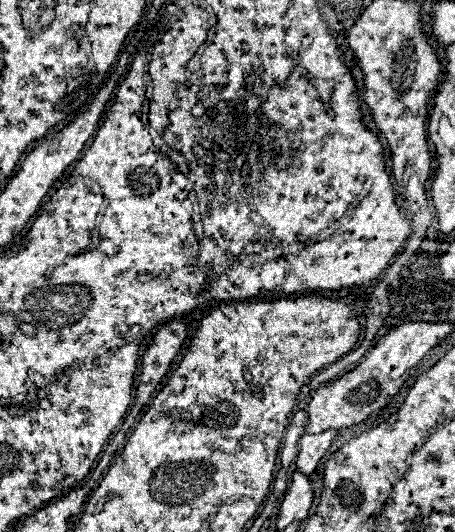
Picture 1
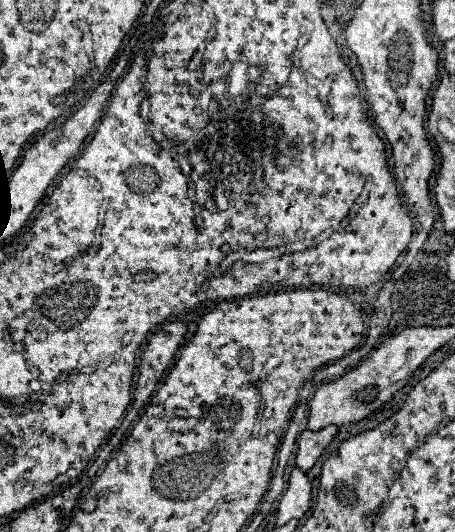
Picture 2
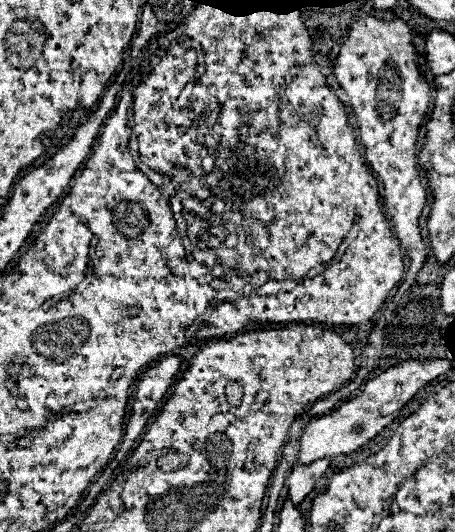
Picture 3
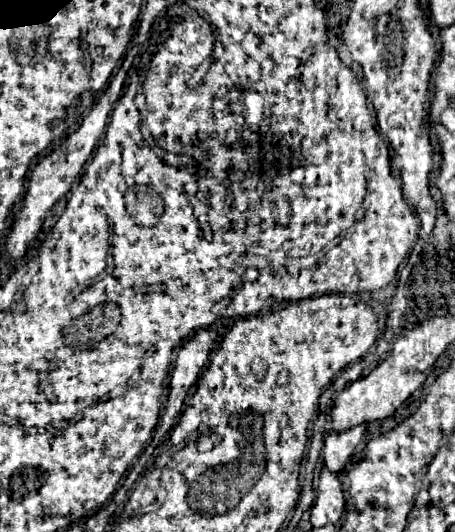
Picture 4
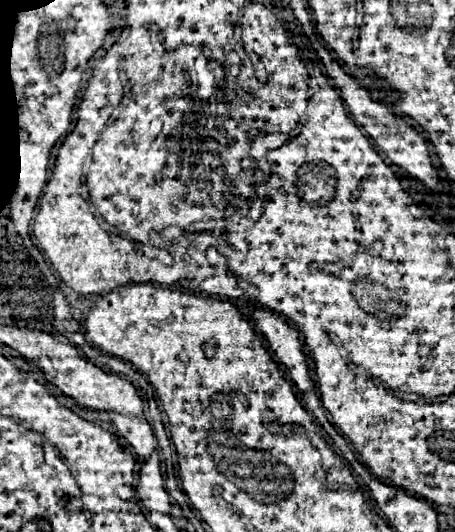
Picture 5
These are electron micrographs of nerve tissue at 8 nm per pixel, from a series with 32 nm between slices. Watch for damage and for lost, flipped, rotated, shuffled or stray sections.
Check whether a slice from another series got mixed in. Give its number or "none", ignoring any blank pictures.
none

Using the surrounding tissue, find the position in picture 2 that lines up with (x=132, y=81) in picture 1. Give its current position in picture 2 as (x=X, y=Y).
(x=132, y=80)

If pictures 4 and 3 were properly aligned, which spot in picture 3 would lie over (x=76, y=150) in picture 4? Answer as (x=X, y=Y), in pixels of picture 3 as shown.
(x=64, y=164)

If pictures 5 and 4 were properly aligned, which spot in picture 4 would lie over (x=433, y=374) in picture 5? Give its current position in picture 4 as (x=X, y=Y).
(x=40, y=403)

